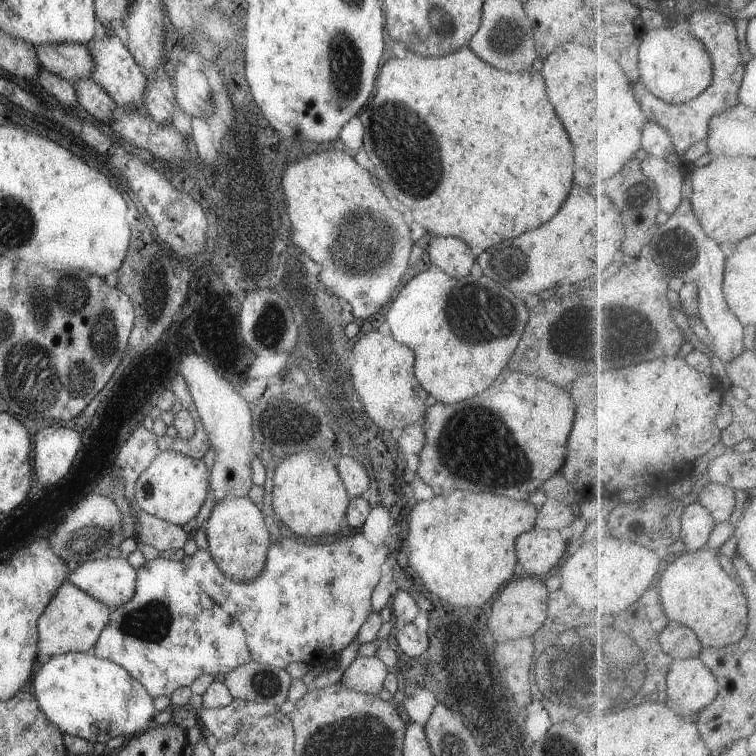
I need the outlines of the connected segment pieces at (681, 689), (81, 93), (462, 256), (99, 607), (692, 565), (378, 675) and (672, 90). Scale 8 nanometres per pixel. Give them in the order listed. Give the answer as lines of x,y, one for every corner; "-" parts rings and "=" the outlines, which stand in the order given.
701,658
675,659
669,675
669,694
679,708
680,714
693,716
700,714
713,704
721,694
721,684
717,675
701,660
=
90,78
80,79
74,84
78,104
96,120
110,122
117,105
114,100
96,82
=
433,236
427,250
431,264
452,278
468,276
474,266
476,256
466,242
459,238
=
64,583
38,618
38,654
89,653
110,621
111,609
71,583
=
699,549
675,560
660,580
666,613
671,621
692,628
703,647
725,648
741,642
751,626
749,596
740,580
734,579
720,563
719,550
=
360,656
344,670
340,684
346,689
354,688
358,693
378,696
388,673
387,667
376,656
=
688,27
653,29
641,46
641,69
646,86
670,104
686,104
704,94
714,84
713,55
702,39

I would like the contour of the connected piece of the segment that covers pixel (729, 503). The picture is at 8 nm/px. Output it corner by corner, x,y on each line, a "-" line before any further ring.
714,484
714,490
712,486
705,485
699,500
710,508
718,523
724,523
732,518
736,510
736,491
732,487
720,486
720,484

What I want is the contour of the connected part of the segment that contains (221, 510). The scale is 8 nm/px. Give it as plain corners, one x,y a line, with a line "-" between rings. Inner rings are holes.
228,496
216,502
216,506
205,521
206,537
208,537
208,552
212,556
216,567
231,580
238,583
253,582
264,570
266,554
270,546
270,534
264,523
265,516
256,504
253,504
248,497

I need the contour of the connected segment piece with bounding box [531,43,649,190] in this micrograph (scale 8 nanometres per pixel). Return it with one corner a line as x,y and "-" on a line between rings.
566,43
558,46
545,59
537,56
531,68
543,75
548,100
574,144
573,182
588,190
590,186
604,184
620,174
634,159
636,152
643,148
643,136
649,123
641,99
636,94
635,83
626,74
622,63
606,49
591,49
578,43

